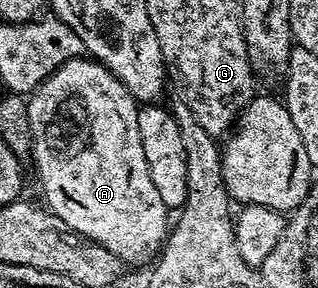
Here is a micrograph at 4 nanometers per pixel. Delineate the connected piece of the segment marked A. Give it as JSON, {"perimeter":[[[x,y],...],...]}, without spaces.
{"perimeter":[[[88,56],[73,57],[67,63],[63,63],[54,73],[51,73],[43,84],[38,85],[28,98],[29,106],[29,130],[31,131],[31,162],[37,168],[37,177],[41,180],[41,189],[45,192],[44,204],[50,213],[55,214],[69,229],[75,230],[89,241],[99,243],[111,251],[111,255],[118,257],[126,266],[141,265],[144,261],[152,262],[158,256],[163,242],[171,228],[171,213],[166,209],[163,199],[159,199],[159,191],[155,191],[155,179],[151,179],[151,171],[147,167],[147,159],[143,155],[143,139],[139,139],[139,112],[138,102],[123,87],[123,83],[113,72],[94,61]]]}

